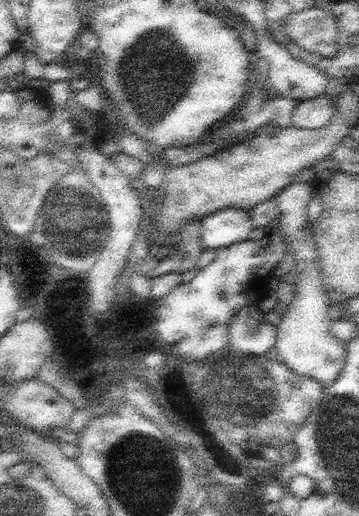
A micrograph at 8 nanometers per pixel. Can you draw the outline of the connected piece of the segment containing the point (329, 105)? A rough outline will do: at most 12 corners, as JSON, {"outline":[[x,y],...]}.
{"outline":[[321,94],[297,102],[293,114],[296,128],[327,127],[338,109]]}

